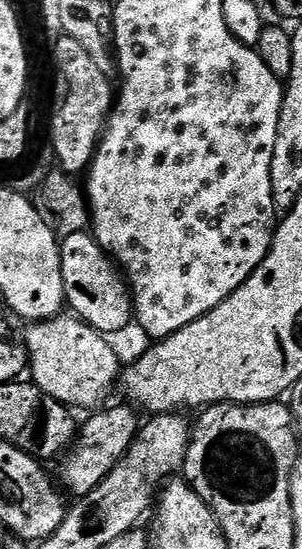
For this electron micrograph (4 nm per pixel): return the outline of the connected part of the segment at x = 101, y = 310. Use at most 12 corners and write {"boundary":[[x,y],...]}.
{"boundary":[[94,233],[62,239],[66,305],[104,336],[133,322]]}

